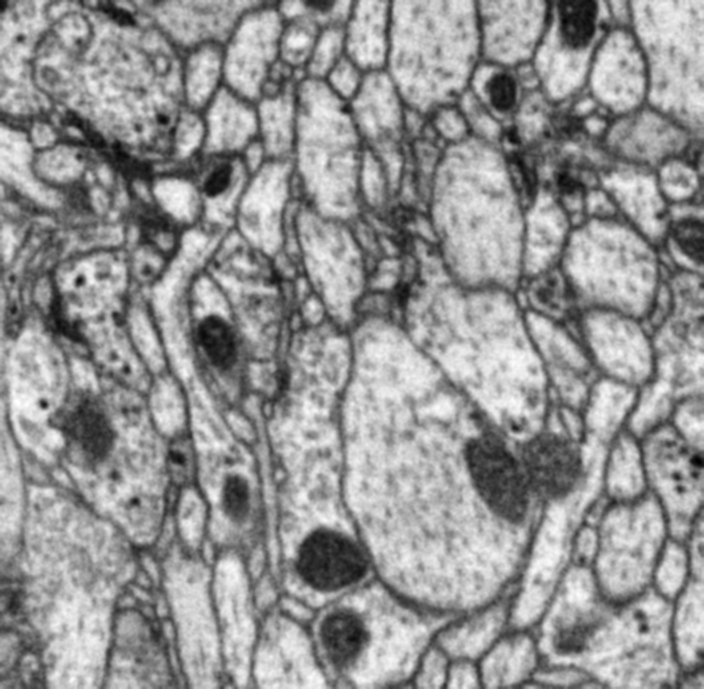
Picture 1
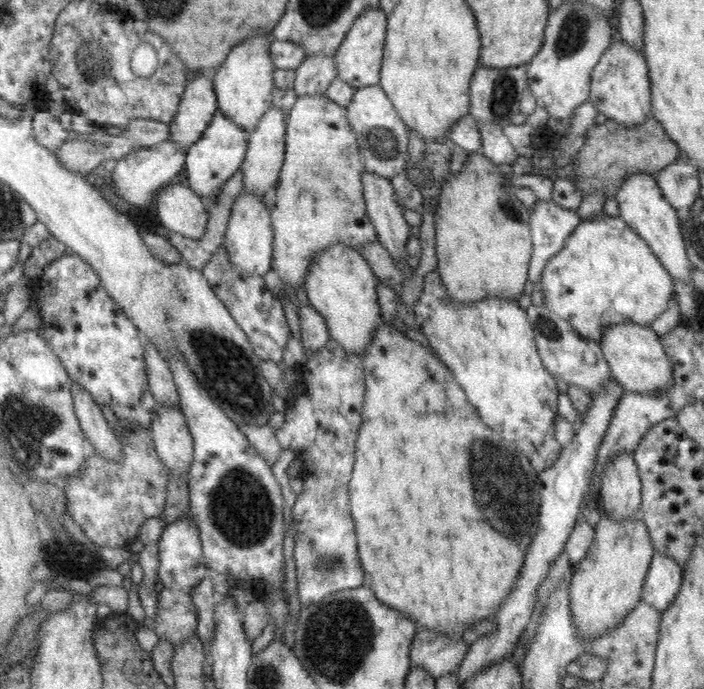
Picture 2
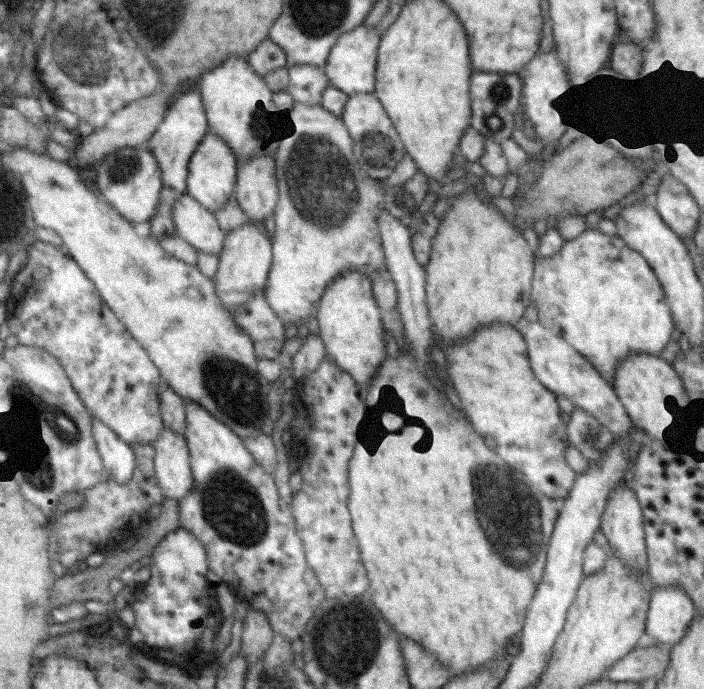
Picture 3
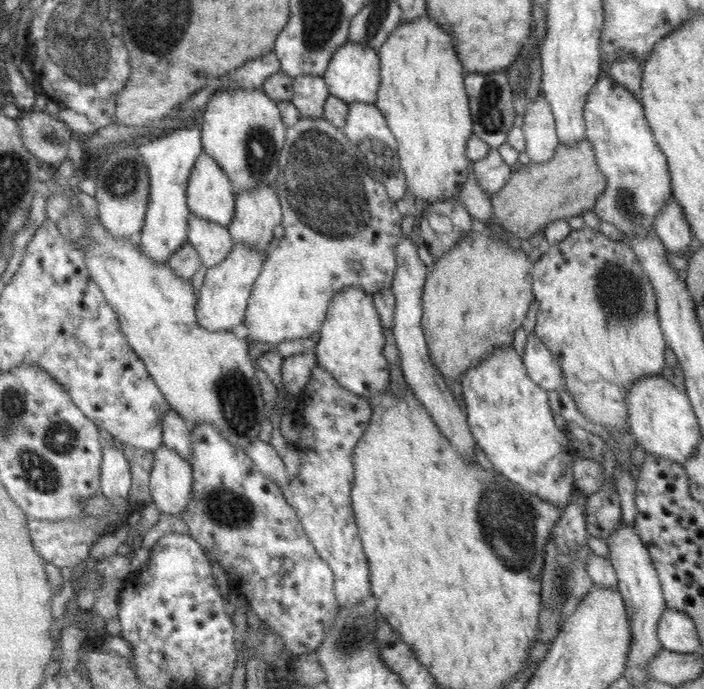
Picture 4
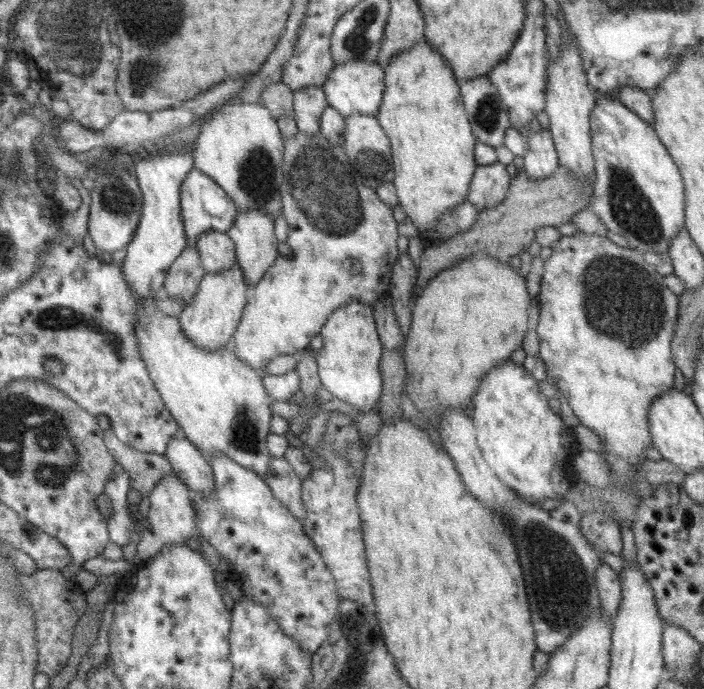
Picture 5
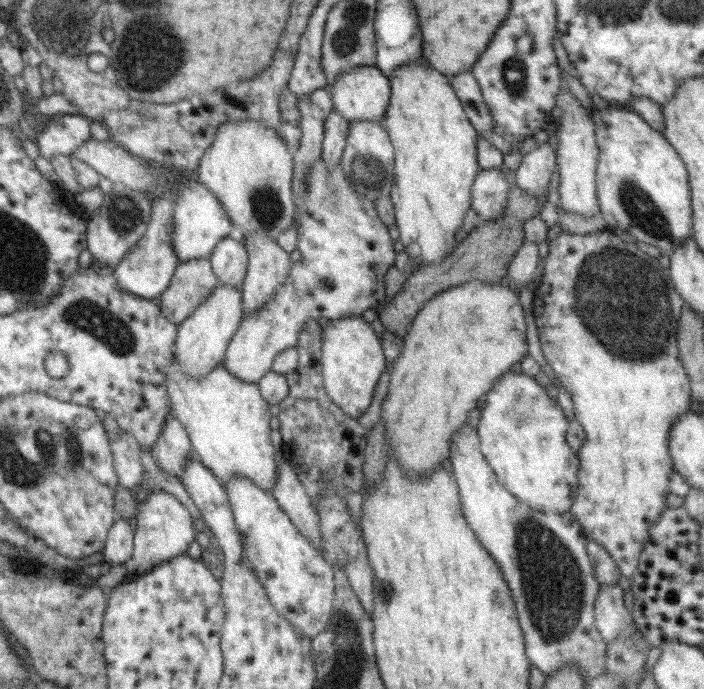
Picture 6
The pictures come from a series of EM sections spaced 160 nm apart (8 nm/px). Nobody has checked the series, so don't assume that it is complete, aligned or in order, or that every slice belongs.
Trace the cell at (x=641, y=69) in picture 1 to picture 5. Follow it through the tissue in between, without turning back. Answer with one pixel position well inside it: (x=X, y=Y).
(x=637, y=190)

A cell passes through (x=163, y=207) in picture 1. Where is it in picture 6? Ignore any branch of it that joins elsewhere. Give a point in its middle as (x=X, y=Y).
(x=229, y=260)

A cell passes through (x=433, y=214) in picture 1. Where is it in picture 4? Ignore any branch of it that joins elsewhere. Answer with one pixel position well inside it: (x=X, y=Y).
(x=476, y=296)

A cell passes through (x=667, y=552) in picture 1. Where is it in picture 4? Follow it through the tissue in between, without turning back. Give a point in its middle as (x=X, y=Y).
(x=676, y=633)

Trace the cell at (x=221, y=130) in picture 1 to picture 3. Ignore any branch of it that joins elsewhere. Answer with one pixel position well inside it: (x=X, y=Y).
(x=211, y=177)

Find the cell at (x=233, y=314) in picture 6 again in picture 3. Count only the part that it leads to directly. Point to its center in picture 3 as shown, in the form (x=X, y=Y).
(x=243, y=268)

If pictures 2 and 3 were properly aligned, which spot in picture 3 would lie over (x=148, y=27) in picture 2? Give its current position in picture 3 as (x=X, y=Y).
(x=140, y=24)

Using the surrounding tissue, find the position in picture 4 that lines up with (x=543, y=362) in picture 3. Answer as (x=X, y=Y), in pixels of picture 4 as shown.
(x=540, y=366)

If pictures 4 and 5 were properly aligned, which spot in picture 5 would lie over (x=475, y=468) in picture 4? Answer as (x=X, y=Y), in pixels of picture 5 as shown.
(x=474, y=467)

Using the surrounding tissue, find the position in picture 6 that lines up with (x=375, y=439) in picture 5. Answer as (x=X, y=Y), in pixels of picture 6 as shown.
(x=372, y=433)

